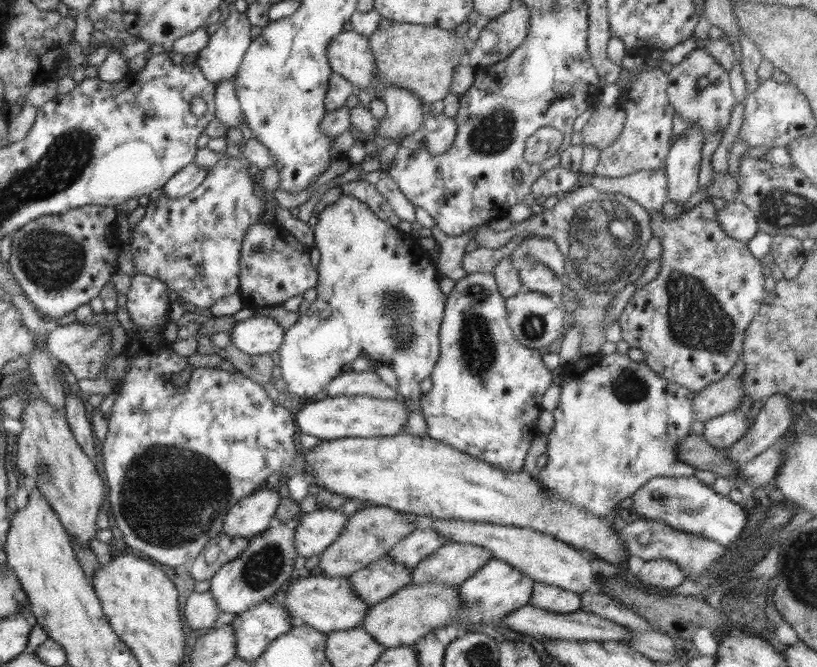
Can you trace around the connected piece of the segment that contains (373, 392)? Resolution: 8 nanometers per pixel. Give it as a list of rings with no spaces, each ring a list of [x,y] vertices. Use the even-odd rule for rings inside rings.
[[[376,371],[342,372],[323,388],[328,397],[368,395],[382,399],[396,399],[398,389],[388,386]]]

